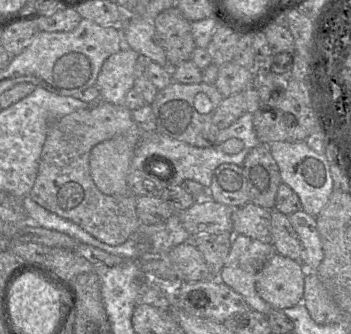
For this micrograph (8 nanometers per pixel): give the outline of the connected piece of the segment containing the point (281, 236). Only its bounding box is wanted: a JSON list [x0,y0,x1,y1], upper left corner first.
[271,210,302,262]

